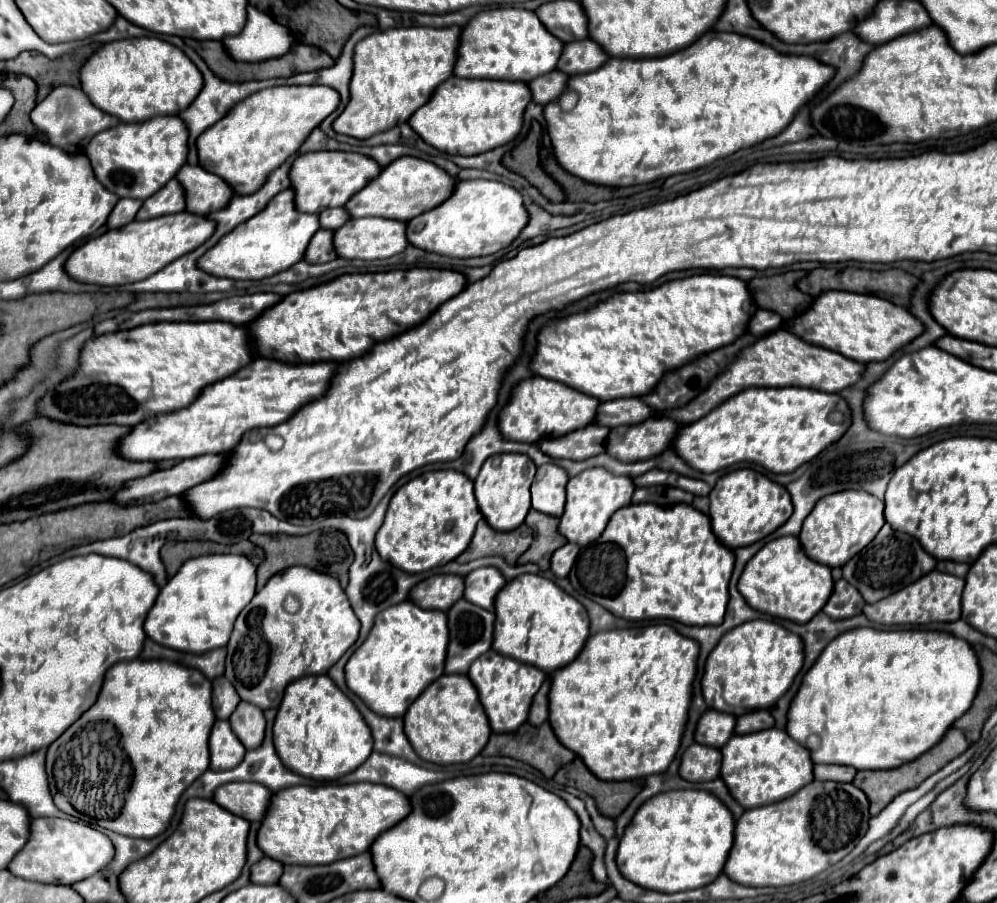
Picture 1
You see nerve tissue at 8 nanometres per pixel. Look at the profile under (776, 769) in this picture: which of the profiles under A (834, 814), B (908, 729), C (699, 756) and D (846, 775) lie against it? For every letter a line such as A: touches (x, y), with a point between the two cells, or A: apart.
A: touches (782, 799)
B: touches (801, 744)
C: touches (721, 763)
D: touches (812, 771)

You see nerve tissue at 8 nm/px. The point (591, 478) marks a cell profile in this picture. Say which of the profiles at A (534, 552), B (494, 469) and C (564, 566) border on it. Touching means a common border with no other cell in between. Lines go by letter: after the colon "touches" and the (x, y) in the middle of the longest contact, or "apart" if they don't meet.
A: touches (559, 532)
B: apart
C: touches (574, 543)

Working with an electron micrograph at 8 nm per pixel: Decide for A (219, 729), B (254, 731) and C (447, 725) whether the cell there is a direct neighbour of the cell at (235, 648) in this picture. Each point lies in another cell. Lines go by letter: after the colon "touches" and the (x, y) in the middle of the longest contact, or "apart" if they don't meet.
A: apart
B: touches (253, 704)
C: apart

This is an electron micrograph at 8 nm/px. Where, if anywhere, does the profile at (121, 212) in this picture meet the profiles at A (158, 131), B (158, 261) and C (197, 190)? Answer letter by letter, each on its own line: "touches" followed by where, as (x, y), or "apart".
A: touches (132, 199)
B: touches (122, 226)
C: apart

